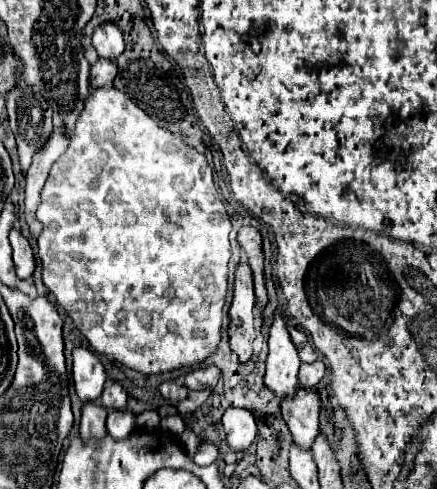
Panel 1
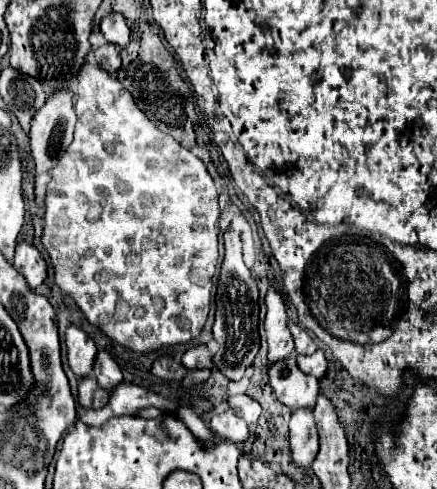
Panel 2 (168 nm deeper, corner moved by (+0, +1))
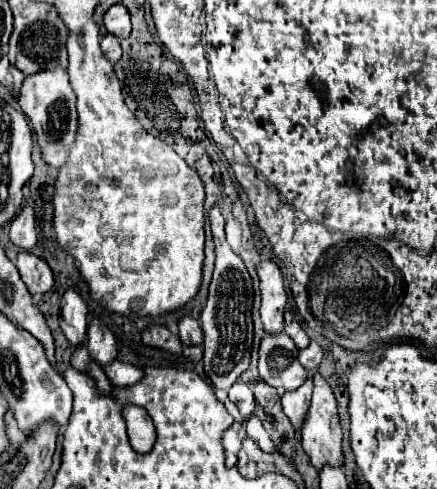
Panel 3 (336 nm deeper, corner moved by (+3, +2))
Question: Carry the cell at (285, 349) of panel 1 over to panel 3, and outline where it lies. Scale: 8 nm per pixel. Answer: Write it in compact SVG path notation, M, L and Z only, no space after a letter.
M263 260L257 264L257 276L261 280L261 320L265 332L277 334L283 330L283 310L287 306L283 274L275 262Z

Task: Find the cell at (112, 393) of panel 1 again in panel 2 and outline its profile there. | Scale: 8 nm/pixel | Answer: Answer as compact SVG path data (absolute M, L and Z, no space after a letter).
M100 351L98 357L96 357L96 363L94 363L94 377L96 377L98 385L104 387L106 391L112 391L114 387L118 387L118 385L124 381L118 363L116 363L106 351Z

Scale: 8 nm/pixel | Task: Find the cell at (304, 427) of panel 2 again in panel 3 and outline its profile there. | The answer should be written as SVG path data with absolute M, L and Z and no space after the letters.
M309 370L309 372L307 372L307 382L303 382L303 386L299 386L299 390L291 390L291 392L285 392L285 394L281 396L283 412L287 414L287 418L291 420L291 424L293 424L295 428L301 428L301 422L303 422L305 412L307 412L307 408L309 408L315 372L317 372L317 370Z

